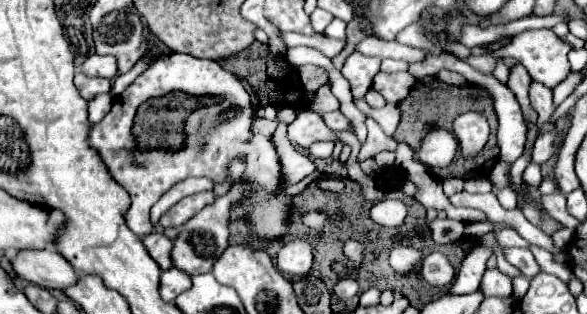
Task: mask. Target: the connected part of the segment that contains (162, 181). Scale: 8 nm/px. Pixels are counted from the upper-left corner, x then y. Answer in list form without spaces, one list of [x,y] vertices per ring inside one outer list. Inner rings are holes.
[[[170,54],[158,58],[146,72],[142,72],[122,94],[116,98],[112,110],[98,122],[92,124],[88,134],[88,146],[94,148],[110,176],[130,194],[130,208],[124,212],[128,228],[144,236],[152,232],[150,226],[150,208],[166,194],[174,184],[190,178],[204,176],[214,184],[222,184],[228,180],[228,164],[234,158],[244,158],[246,170],[242,180],[234,182],[234,186],[248,188],[248,196],[240,202],[248,204],[248,214],[244,220],[252,226],[252,232],[262,242],[278,240],[288,230],[290,220],[290,196],[278,196],[276,192],[284,190],[282,186],[282,166],[278,160],[278,152],[274,142],[268,136],[254,134],[252,126],[256,122],[256,112],[252,106],[252,98],[244,88],[241,79],[220,68],[214,60],[198,60],[188,54]],[[172,90],[182,90],[191,96],[224,96],[224,104],[216,106],[200,106],[194,110],[184,122],[184,146],[180,150],[138,150],[136,138],[132,134],[132,125],[140,104],[155,96],[164,96]]]

